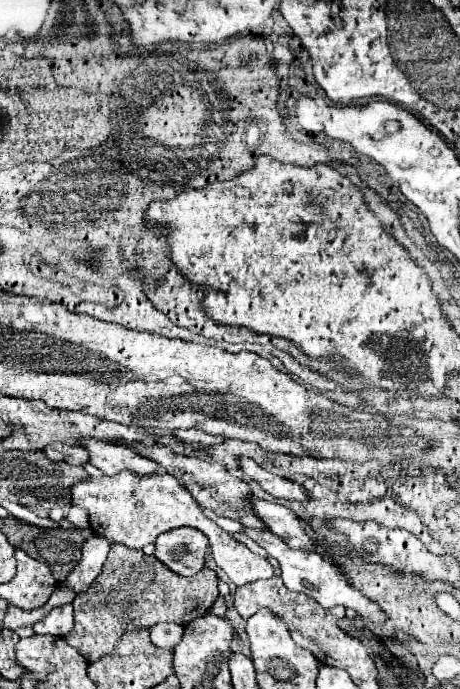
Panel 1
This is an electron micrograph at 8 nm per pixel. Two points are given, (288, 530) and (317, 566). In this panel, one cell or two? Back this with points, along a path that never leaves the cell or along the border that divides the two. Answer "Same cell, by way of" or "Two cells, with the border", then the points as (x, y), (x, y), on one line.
Two cells, with the border (265, 528), (275, 533), (280, 539), (284, 540), (286, 545), (294, 549), (320, 550)

